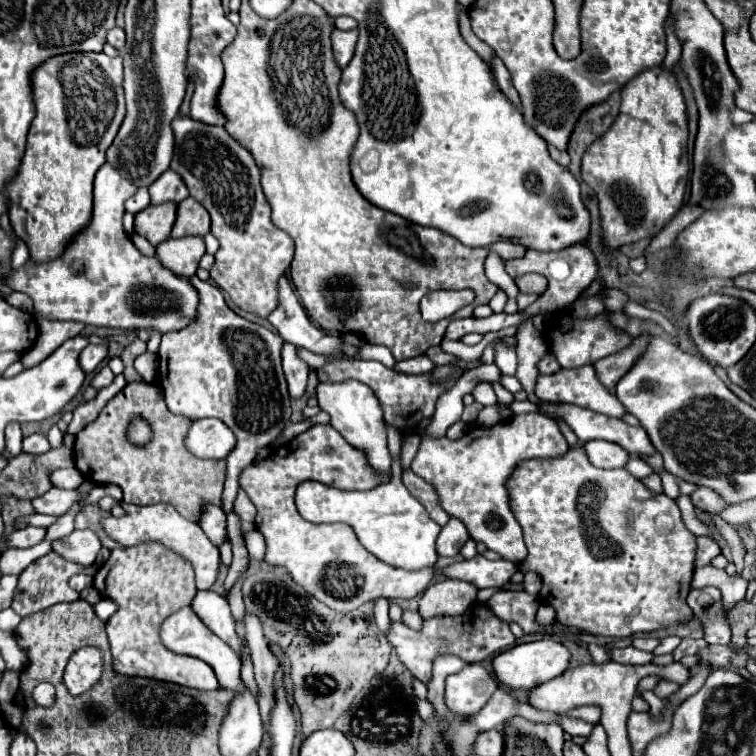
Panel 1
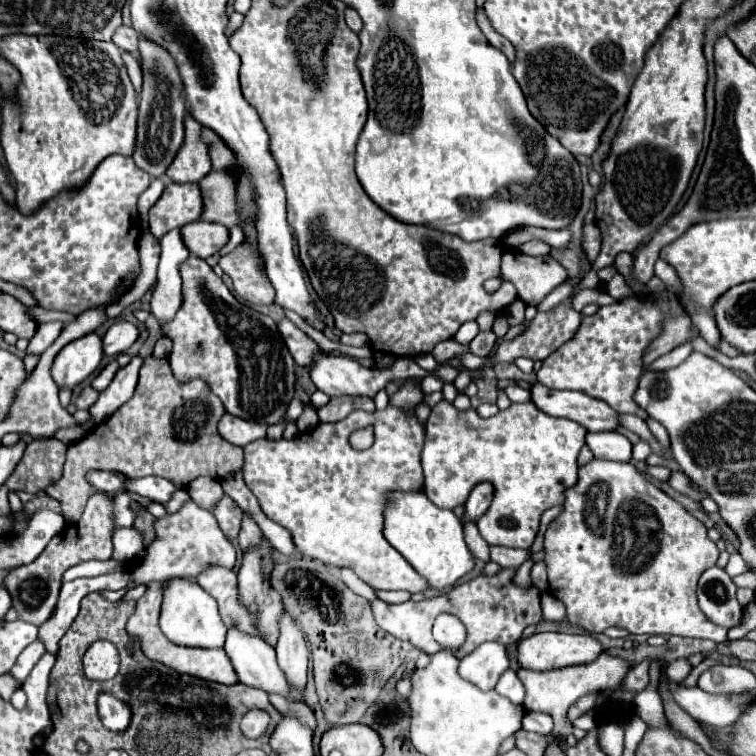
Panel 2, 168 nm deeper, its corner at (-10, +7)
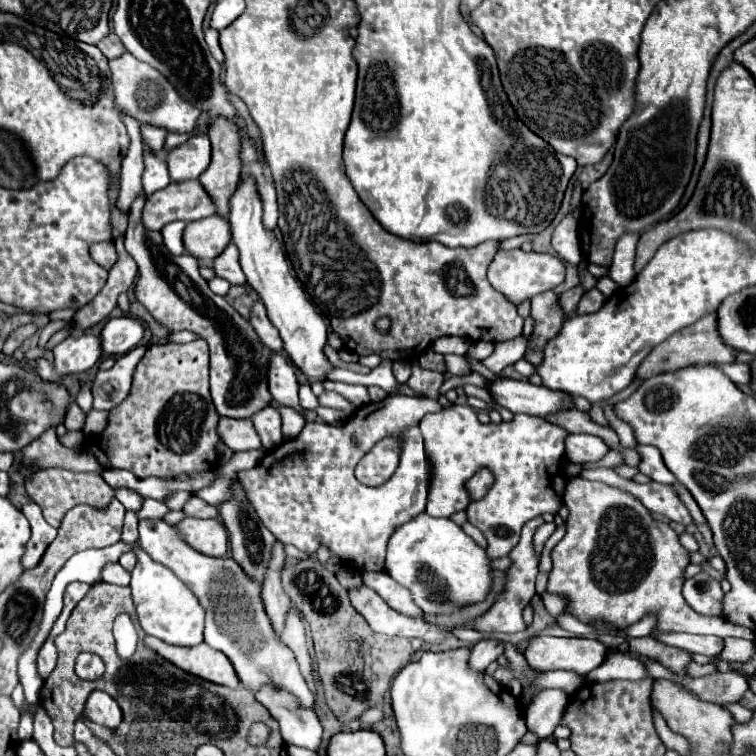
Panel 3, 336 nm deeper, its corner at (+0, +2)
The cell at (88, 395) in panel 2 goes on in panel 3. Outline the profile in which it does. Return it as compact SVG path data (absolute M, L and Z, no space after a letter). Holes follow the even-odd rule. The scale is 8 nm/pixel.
M72 402L68 414L66 414L66 420L64 420L64 426L66 430L82 430L84 428L84 412L76 406L76 402Z

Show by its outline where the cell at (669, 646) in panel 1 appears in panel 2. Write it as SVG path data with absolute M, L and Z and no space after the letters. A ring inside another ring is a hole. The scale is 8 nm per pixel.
M654 659L650 665L650 683L648 687L638 693L634 697L632 709L642 717L644 723L648 725L666 725L666 717L664 717L664 707L662 707L662 699L658 695L658 673L660 673L660 659Z

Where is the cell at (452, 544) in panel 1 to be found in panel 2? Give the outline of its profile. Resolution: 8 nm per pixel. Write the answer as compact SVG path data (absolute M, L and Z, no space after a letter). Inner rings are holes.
M480 483L480 485L476 485L476 487L472 489L468 501L464 503L462 523L466 525L466 523L470 523L470 521L478 521L478 519L486 513L490 501L492 501L492 485L490 485L490 483Z

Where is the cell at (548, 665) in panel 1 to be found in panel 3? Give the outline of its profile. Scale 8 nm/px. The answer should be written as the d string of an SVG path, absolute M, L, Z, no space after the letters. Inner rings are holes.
M534 636L526 648L534 670L594 670L606 658L606 646L596 638Z

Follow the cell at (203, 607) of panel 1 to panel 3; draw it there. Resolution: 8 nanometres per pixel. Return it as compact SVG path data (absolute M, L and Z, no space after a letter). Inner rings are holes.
M264 686L258 690L256 700L260 700L270 714L278 720L280 732L286 744L294 744L300 748L308 748L316 752L322 742L322 724L312 710L304 710L298 706L296 698L280 688Z

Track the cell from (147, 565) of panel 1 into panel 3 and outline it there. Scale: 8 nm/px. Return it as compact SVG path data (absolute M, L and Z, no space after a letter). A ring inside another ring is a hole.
M148 636L144 642L148 648L158 652L162 658L170 660L184 672L190 672L194 676L200 676L204 680L210 680L210 682L216 682L216 684L222 684L228 688L240 686L240 680L234 672L232 662L224 654L220 654L218 650L210 648L204 642L198 646L192 646L192 648L172 646L172 644L160 642L158 638L152 638L152 636Z

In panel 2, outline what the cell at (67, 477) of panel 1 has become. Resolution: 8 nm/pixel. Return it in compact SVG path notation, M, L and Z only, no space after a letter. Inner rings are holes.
M90 471L86 475L86 479L98 491L120 491L120 489L124 489L124 481L126 481L126 477L122 473L114 473L114 471L112 473L106 473L106 471Z

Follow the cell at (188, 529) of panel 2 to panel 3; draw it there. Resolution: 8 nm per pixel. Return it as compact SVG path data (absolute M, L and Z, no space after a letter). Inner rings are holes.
M184 518L180 524L182 538L202 554L208 556L226 556L228 552L228 534L224 524L218 518Z

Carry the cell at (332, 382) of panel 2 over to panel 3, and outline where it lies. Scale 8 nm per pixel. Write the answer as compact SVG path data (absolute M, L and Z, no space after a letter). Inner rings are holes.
M242 176L238 180L238 186L230 196L228 220L232 228L232 242L238 246L240 252L240 266L248 278L248 284L256 290L258 298L266 306L270 322L278 328L280 338L284 340L286 354L308 376L308 380L324 380L324 374L332 370L332 364L322 352L328 334L324 316L316 310L316 305L306 296L301 282L294 279L290 266L284 258L284 252L276 240L274 230L264 228L262 202L258 196L256 180L252 176Z

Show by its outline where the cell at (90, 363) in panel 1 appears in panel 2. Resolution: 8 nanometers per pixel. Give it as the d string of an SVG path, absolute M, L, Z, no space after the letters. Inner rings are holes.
M116 321L110 325L110 329L106 331L102 343L104 343L104 355L116 357L120 353L124 353L138 337L138 329L136 325L128 323L128 321Z

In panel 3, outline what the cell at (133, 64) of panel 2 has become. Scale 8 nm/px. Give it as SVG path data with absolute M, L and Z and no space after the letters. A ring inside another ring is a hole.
M122 116L128 136L130 136L130 150L126 154L126 160L122 162L122 172L120 172L120 196L117 199L117 207L123 212L128 212L130 204L134 202L136 196L144 194L142 192L142 152L144 152L144 142L140 134L140 124L134 118Z

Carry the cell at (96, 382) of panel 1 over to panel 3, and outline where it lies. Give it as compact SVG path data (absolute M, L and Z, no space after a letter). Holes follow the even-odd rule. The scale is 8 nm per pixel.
M86 384L86 386L80 390L80 394L76 396L76 404L82 408L84 414L88 414L88 412L92 410L92 394L90 394L90 386L88 386L88 384Z

